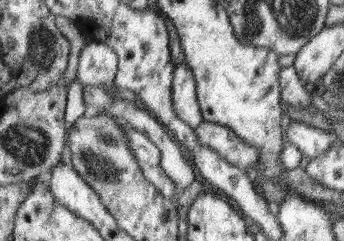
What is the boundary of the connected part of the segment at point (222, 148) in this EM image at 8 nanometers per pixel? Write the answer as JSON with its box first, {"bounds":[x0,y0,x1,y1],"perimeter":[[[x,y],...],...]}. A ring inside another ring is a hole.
{"bounds":[195,121,261,170],"perimeter":[[[204,121],[195,129],[195,132],[203,147],[210,147],[213,151],[219,153],[223,159],[238,168],[249,170],[261,157],[261,151],[258,147],[249,145],[230,127]]]}

